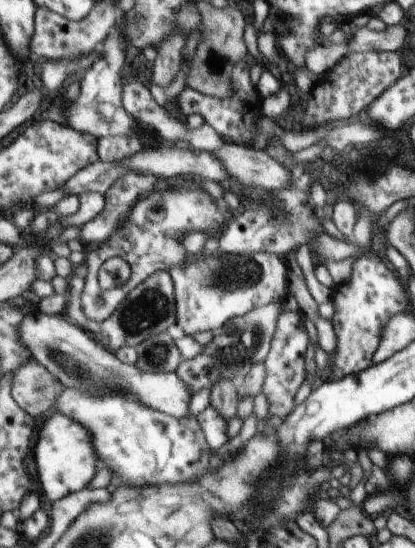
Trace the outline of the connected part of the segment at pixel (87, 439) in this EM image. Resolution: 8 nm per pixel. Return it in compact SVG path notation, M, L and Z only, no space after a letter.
M59 412L51 413L41 428L35 461L42 489L52 504L87 489L97 476L97 454L91 432L73 418Z

